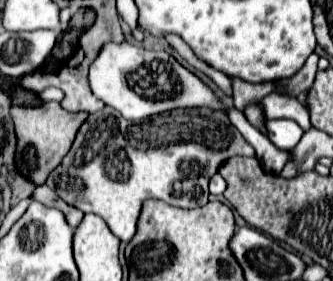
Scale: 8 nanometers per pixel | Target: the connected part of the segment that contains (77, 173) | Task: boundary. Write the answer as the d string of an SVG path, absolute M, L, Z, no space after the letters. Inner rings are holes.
M112 107L92 113L80 127L76 141L64 161L50 173L46 185L58 193L66 203L76 205L84 213L100 215L112 233L128 243L136 235L136 223L146 199L162 199L170 205L192 209L208 203L208 183L220 165L234 155L254 155L254 149L238 133L238 129L222 113L212 113L208 109L174 109L144 121L128 121ZM100 137L110 137L104 147L100 147Z

